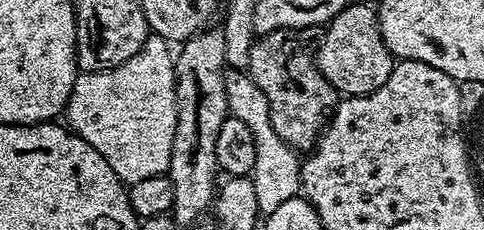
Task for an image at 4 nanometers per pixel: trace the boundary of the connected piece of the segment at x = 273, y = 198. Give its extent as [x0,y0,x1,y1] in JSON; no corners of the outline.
[225,70,301,214]

